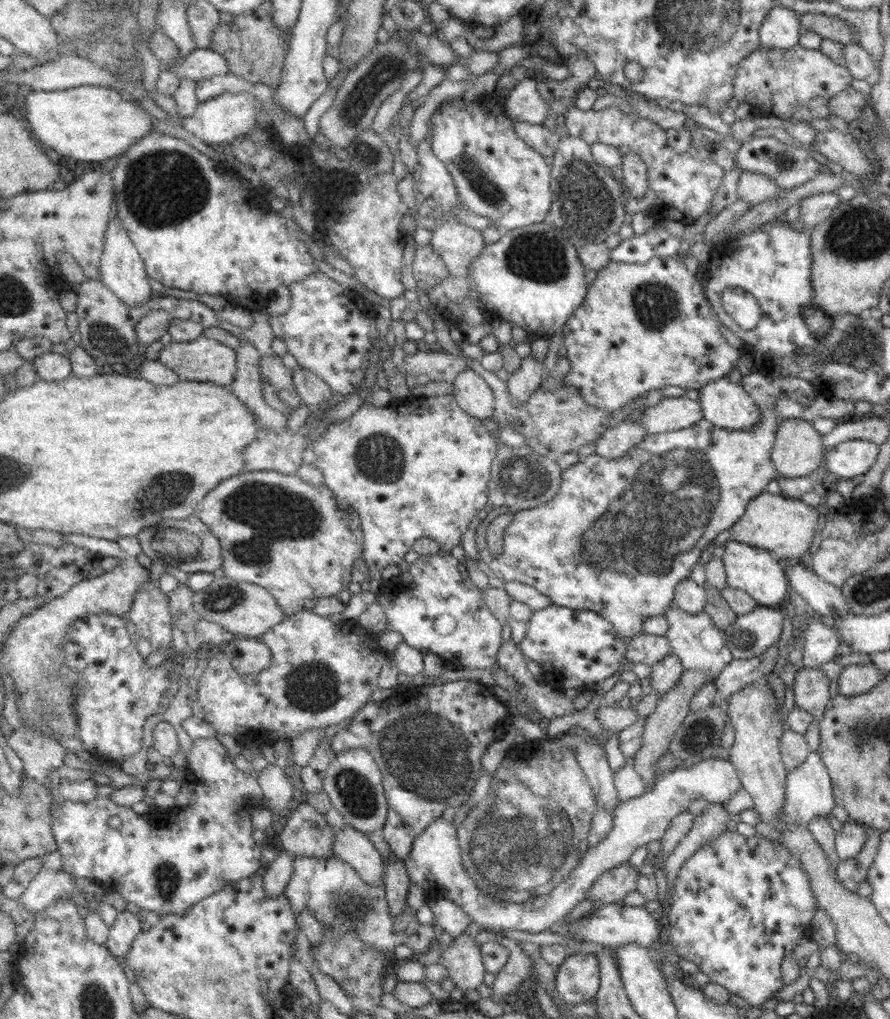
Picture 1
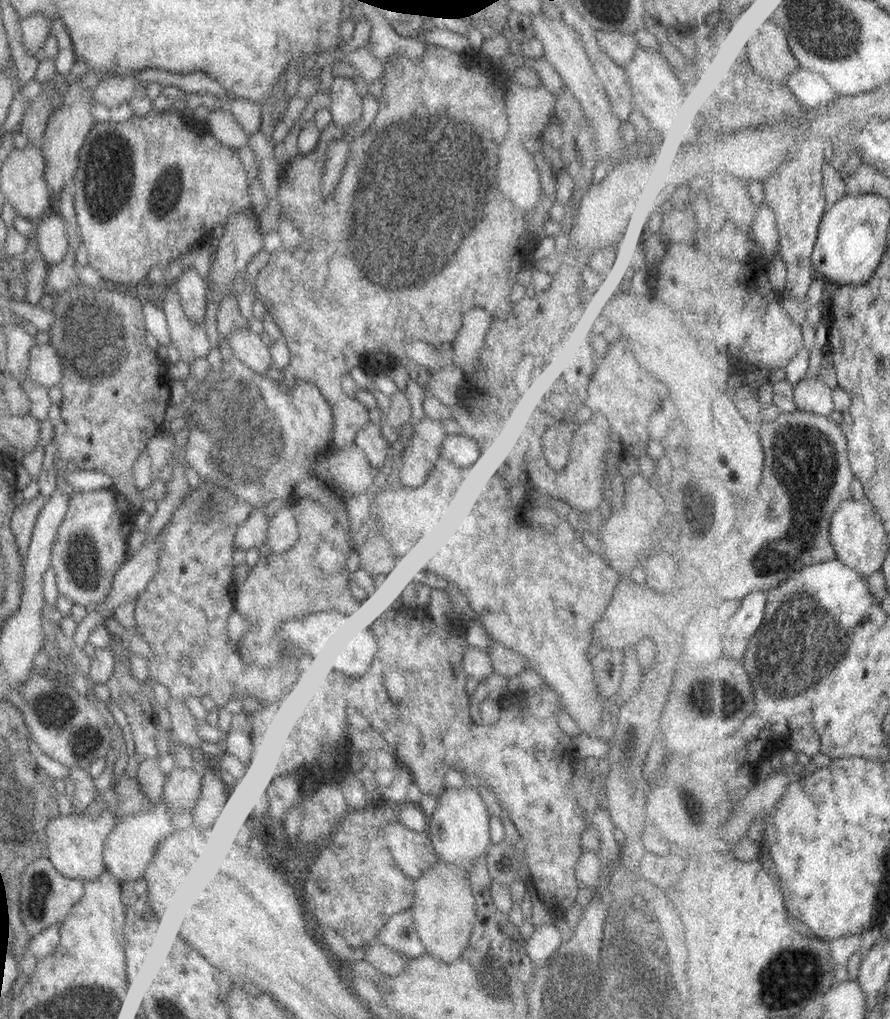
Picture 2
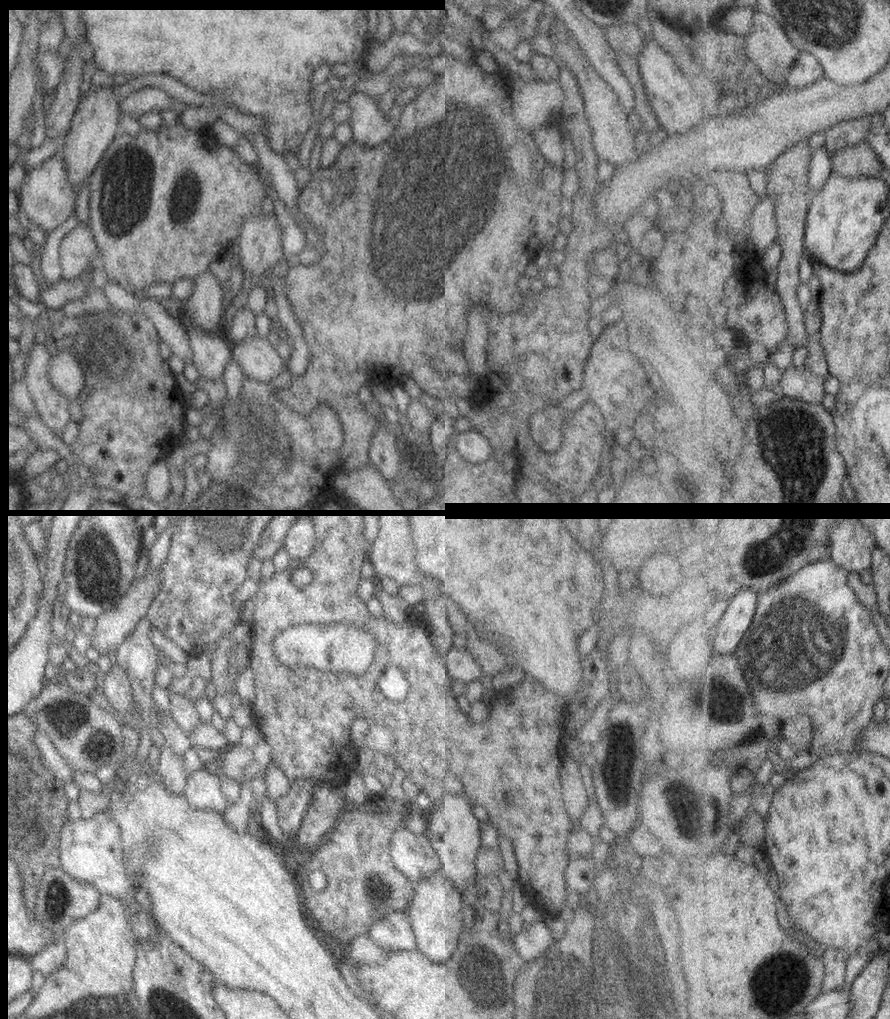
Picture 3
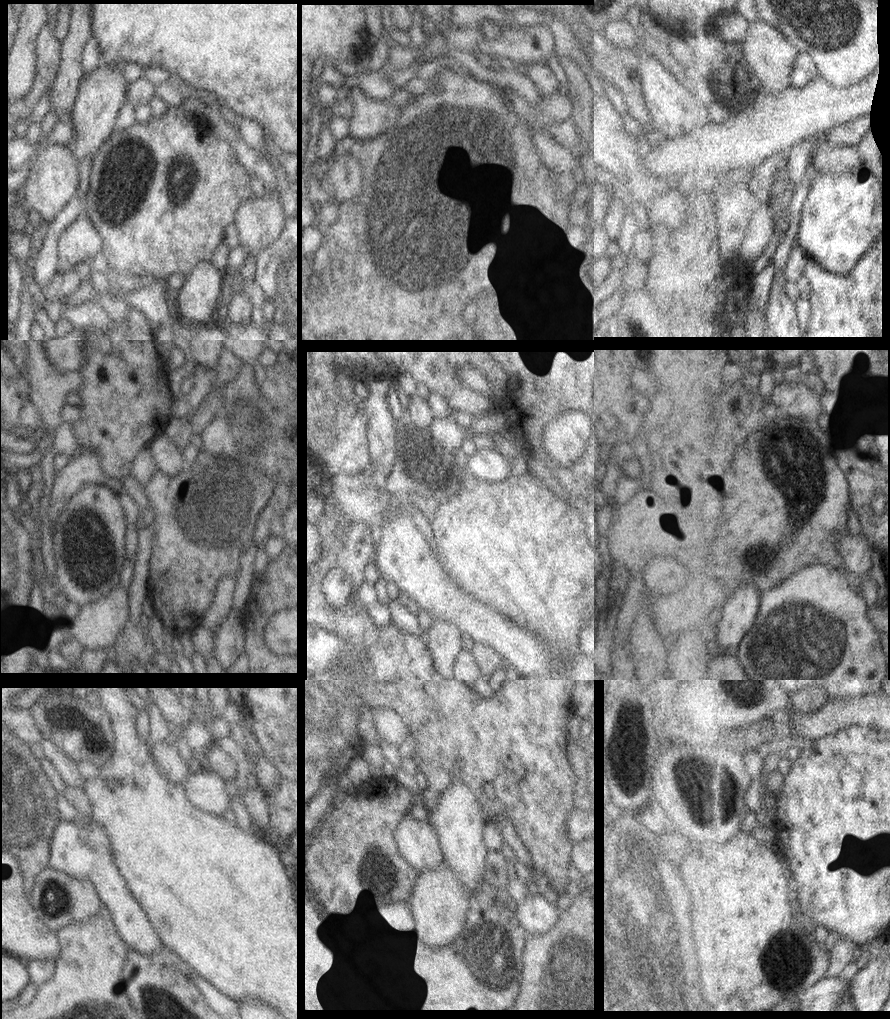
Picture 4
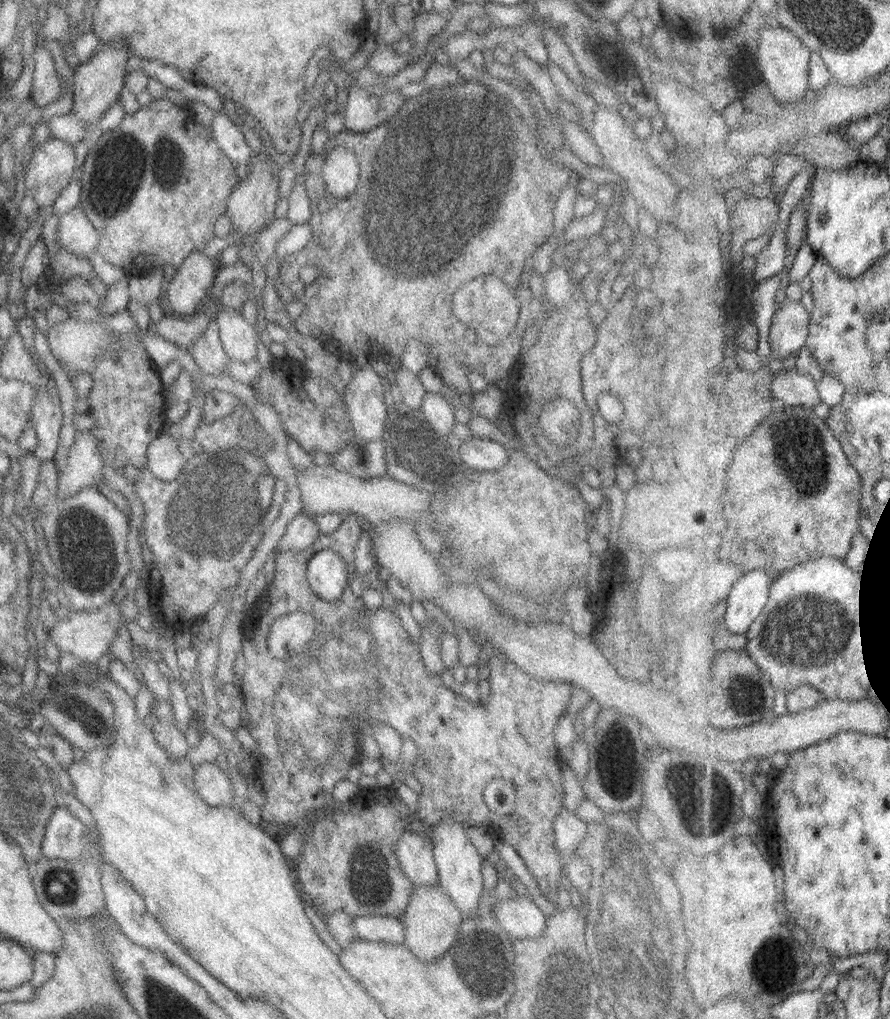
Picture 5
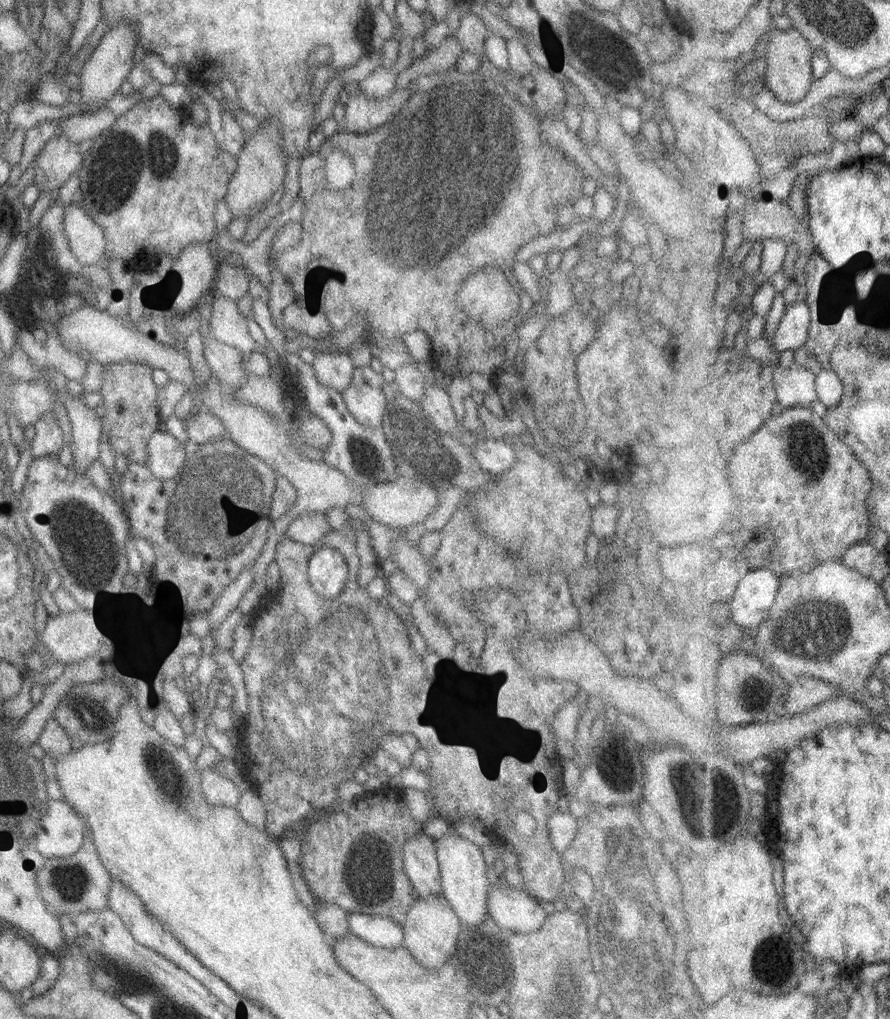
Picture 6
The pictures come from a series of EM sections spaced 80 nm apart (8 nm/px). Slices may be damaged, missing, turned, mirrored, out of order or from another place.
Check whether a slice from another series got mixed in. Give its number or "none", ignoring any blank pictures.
1

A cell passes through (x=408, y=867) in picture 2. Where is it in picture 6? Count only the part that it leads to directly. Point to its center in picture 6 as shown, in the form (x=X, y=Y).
(x=420, y=864)

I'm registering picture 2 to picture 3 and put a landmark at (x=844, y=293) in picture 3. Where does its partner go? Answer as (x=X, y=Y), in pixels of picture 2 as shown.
(x=853, y=306)

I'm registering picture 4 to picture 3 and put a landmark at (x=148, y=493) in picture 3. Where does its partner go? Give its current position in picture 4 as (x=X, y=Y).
(x=140, y=476)

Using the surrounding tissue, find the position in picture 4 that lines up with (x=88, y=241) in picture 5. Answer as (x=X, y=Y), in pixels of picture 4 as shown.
(x=95, y=245)

